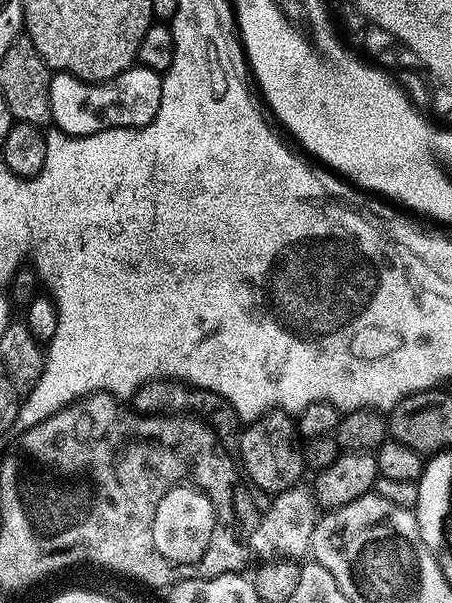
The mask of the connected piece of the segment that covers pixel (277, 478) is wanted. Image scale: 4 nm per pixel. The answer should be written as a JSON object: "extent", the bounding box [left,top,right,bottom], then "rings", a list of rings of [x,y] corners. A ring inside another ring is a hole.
{"extent":[239,411,306,495],"rings":[[[280,411],[267,413],[258,421],[250,421],[242,428],[239,434],[239,465],[254,490],[276,495],[294,488],[300,482],[297,480],[301,473],[306,472],[306,467],[298,437],[296,420],[290,414]]]}

